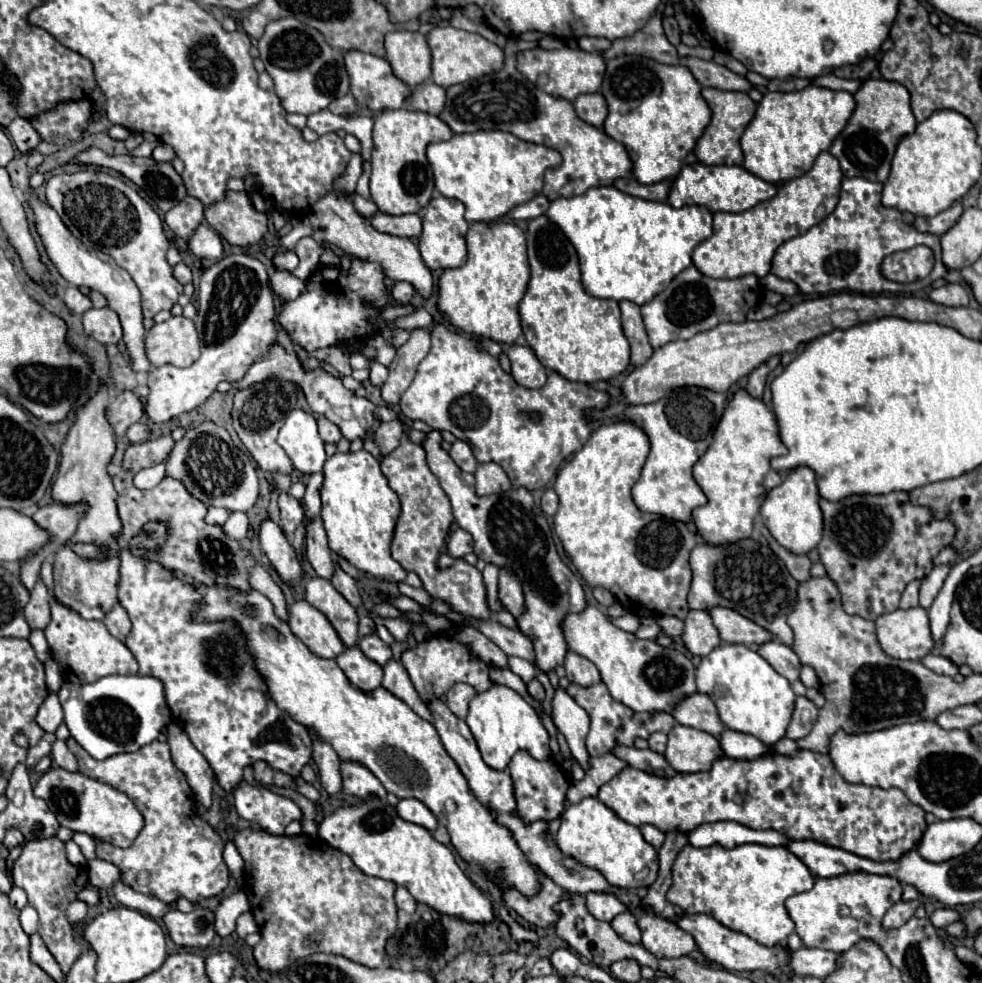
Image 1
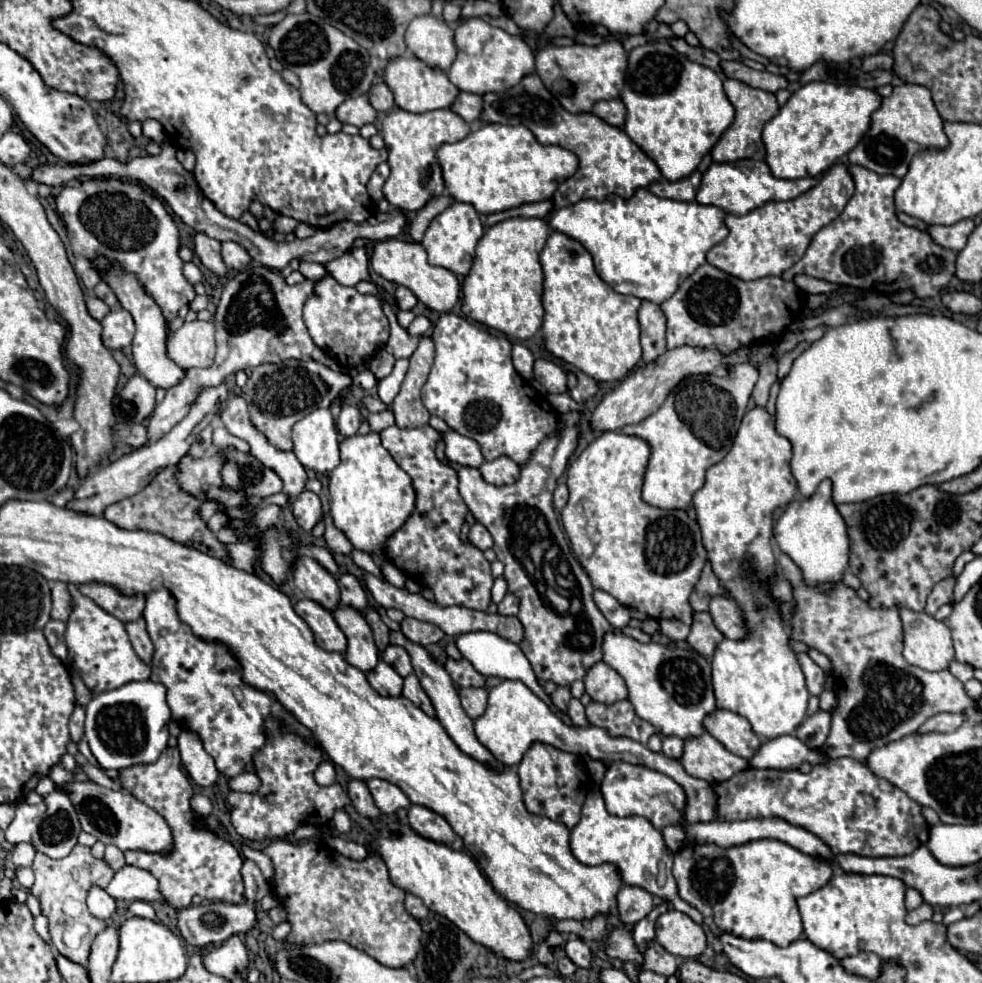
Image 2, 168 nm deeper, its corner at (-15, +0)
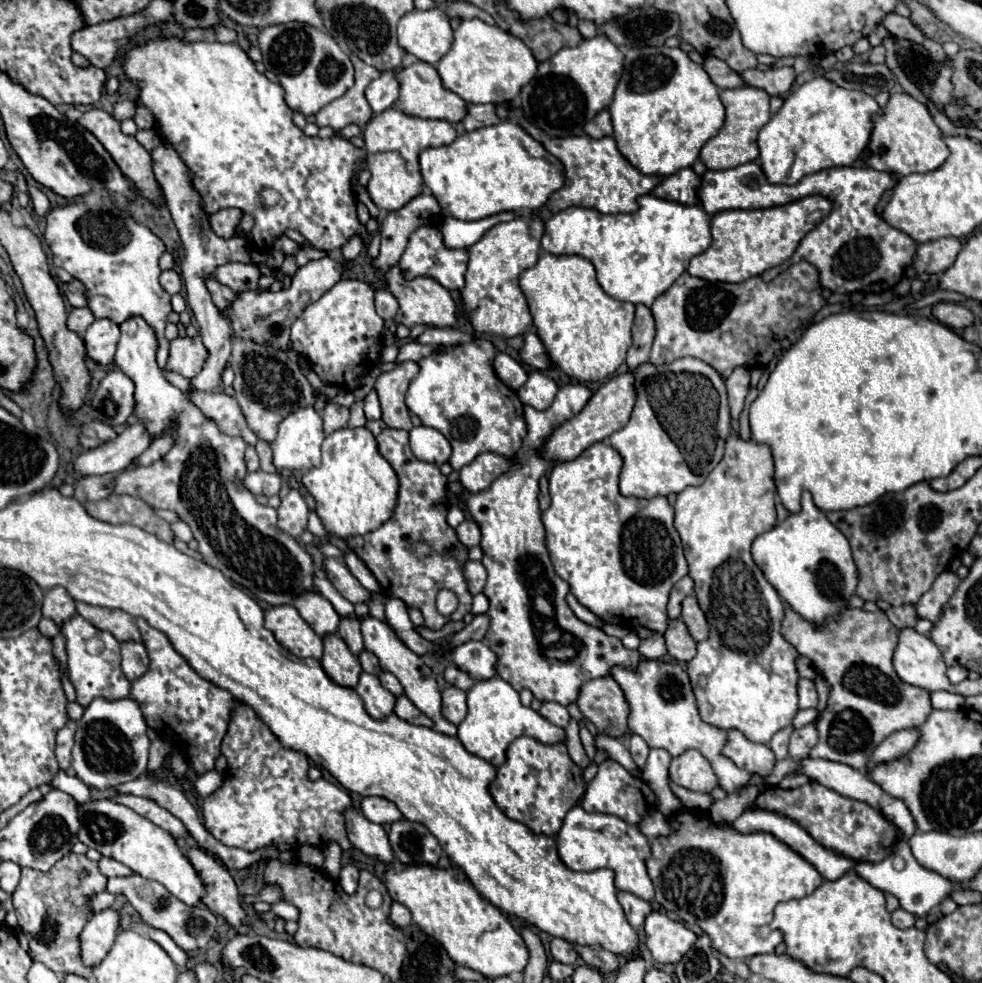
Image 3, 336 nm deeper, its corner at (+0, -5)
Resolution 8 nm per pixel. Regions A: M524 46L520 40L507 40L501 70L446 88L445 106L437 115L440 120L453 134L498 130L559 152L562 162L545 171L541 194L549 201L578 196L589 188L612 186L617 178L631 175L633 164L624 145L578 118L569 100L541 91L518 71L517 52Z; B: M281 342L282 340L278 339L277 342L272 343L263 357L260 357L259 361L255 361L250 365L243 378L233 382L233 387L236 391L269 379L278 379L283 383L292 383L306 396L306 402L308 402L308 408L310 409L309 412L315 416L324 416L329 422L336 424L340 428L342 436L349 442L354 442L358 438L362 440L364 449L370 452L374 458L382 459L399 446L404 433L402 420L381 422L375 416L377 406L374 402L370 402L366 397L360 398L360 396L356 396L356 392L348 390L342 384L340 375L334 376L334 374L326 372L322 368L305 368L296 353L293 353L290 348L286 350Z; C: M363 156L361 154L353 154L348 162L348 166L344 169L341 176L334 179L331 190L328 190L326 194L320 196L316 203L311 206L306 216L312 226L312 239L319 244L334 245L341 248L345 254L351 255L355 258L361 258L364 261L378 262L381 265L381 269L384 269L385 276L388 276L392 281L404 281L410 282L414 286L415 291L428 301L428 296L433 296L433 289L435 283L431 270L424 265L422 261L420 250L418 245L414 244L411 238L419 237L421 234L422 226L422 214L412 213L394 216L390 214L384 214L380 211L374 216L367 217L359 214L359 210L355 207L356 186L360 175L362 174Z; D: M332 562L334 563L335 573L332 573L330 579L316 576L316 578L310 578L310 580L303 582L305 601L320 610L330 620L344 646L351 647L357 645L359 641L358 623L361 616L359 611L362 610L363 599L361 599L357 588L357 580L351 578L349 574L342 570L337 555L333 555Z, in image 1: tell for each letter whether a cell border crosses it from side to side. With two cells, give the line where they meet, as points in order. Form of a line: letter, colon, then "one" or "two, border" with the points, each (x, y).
A: one
B: two, border (382, 422), (375, 430), (372, 438), (364, 443)
C: two, border (371, 217), (371, 225), (375, 229), (410, 239)
D: two, border (329, 579), (331, 584), (359, 610)

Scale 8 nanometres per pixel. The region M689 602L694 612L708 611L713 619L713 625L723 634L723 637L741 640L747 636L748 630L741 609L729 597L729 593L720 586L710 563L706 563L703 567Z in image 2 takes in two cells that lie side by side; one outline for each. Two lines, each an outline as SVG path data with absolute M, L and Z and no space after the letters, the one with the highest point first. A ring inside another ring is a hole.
M706 563L689 598L692 610L694 612L708 611L711 598L719 595L729 597L729 593L720 586L720 582L718 582L710 563Z
M714 596L709 601L708 614L713 619L713 625L723 637L730 640L741 640L747 636L743 615L737 603L731 597Z

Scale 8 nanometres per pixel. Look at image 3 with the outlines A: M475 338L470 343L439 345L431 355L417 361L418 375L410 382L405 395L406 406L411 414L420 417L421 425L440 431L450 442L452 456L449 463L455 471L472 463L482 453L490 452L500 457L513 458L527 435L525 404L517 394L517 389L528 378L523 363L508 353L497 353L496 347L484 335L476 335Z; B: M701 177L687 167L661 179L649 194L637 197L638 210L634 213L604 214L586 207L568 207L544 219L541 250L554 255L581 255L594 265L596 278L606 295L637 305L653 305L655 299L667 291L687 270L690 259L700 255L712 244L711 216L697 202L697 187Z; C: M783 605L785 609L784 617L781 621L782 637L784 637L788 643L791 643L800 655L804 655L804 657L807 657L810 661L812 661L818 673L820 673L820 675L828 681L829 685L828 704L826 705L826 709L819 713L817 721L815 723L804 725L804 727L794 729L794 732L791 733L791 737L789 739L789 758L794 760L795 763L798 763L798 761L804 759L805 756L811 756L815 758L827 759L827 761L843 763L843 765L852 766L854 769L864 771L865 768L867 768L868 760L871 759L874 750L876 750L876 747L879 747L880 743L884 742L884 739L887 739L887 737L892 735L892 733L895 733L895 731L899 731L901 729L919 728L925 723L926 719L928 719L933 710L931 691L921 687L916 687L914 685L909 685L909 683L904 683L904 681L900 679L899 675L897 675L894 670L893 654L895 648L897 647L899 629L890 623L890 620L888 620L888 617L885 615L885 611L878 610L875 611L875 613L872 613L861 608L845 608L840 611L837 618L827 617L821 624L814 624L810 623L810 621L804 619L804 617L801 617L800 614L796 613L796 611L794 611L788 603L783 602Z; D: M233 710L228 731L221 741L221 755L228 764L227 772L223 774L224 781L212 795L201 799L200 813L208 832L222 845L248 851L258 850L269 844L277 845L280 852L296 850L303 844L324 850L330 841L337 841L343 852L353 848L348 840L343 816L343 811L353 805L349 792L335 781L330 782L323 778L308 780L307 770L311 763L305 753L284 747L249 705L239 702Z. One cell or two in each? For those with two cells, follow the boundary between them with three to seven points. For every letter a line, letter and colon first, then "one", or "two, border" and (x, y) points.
A: two, border (497, 353), (493, 358), (493, 371), (516, 391)
B: two, border (649, 194), (657, 198), (664, 198), (683, 204), (697, 203)
C: two, border (815, 723), (817, 740), (811, 747), (809, 755)
D: one

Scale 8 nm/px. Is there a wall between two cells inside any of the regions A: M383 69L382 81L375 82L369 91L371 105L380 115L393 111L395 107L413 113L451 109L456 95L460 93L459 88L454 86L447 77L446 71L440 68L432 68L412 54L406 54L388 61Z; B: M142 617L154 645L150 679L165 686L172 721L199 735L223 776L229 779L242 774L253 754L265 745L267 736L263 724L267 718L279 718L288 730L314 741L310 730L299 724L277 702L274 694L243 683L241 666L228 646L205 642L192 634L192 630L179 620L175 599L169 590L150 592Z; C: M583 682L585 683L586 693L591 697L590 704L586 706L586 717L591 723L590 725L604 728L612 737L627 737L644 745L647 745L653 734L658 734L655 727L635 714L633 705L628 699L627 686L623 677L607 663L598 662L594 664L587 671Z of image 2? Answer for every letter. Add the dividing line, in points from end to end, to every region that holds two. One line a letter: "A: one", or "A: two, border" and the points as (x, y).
A: two, border (382, 81), (392, 91), (396, 106)
B: one
C: two, border (627, 699), (620, 699), (609, 705), (598, 701), (591, 701)

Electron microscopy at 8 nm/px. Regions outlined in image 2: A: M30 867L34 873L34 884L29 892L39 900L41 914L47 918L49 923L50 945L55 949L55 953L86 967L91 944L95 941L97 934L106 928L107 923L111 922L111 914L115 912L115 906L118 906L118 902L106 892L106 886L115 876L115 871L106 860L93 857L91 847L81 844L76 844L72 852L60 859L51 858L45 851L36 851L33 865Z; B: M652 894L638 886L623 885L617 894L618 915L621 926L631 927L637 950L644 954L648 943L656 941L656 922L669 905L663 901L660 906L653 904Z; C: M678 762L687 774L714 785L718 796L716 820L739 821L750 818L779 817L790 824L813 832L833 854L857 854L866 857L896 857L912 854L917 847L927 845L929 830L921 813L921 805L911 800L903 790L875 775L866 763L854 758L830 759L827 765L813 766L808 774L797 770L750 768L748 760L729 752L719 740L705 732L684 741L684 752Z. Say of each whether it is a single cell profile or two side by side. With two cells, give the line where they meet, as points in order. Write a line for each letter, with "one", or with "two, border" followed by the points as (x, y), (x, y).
A: two, border (105, 889), (93, 885), (88, 890), (85, 903), (93, 915), (107, 922)
B: two, border (656, 905), (644, 917), (630, 926)
C: two, border (749, 768), (742, 769), (730, 778), (714, 785)

